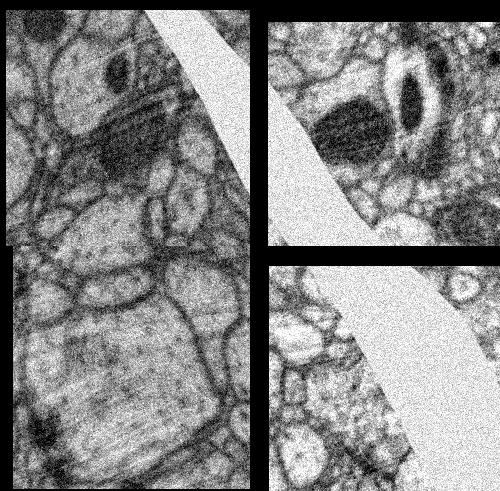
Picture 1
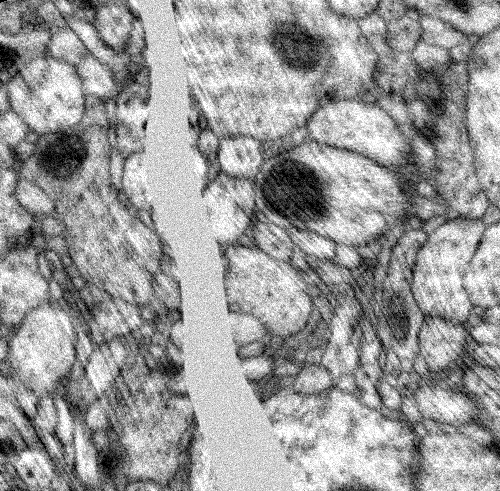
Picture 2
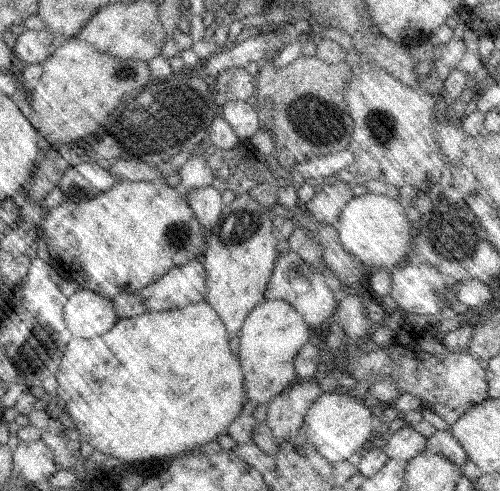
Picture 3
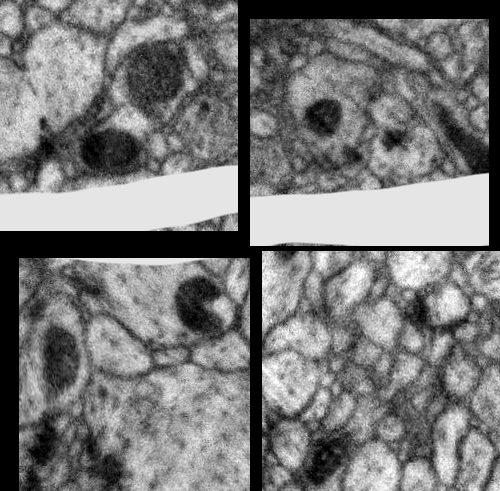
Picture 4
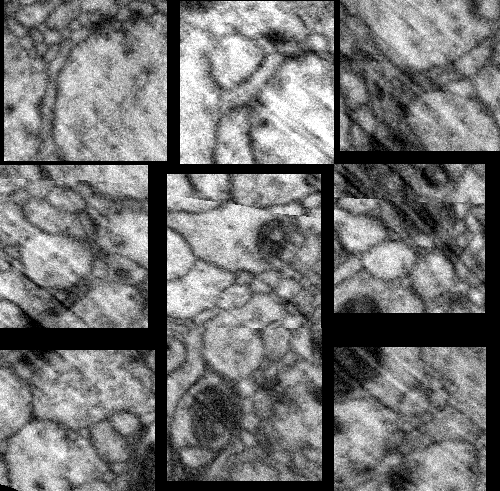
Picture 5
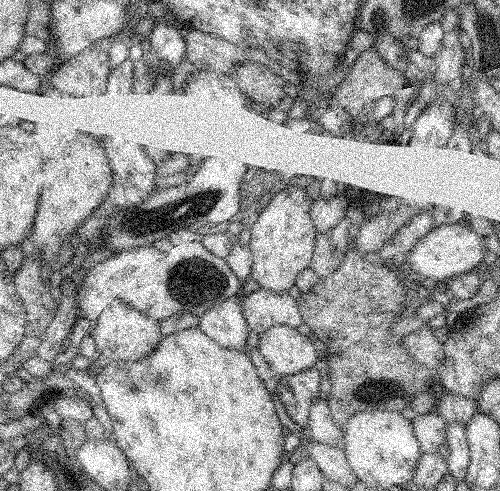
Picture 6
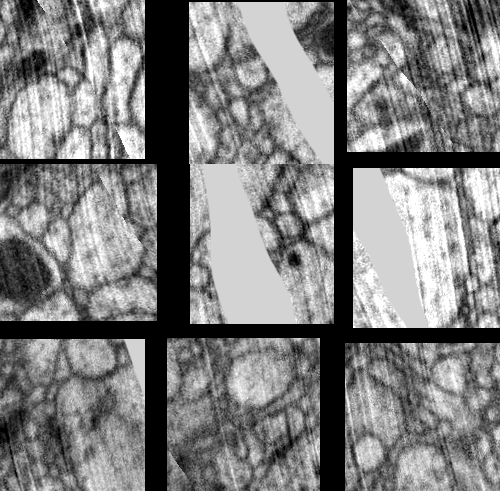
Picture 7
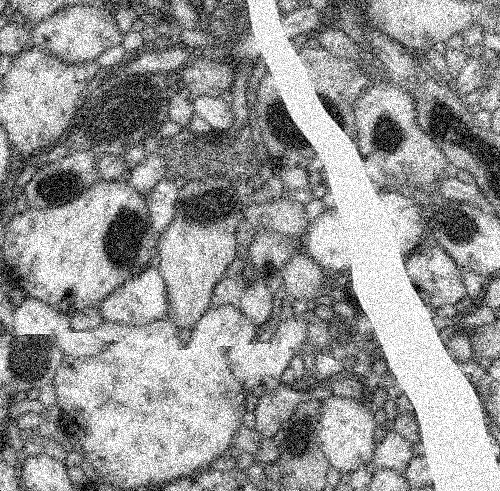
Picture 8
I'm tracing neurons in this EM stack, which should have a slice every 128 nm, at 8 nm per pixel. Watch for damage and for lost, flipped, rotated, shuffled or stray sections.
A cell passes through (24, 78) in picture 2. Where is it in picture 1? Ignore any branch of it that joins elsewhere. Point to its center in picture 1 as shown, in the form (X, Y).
(305, 456)

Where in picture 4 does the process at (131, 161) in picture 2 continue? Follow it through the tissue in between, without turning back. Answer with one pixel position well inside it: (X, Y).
(288, 380)

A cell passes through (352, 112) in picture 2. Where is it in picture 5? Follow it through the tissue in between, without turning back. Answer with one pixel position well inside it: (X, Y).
(233, 58)

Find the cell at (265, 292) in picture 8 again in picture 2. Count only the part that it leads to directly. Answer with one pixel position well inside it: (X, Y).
(227, 205)

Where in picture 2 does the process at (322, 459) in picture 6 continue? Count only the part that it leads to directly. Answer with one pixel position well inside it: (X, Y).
(63, 46)

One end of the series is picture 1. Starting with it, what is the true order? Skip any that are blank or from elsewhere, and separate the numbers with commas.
1, 5, 3, 8, 4, 7, 6, 2

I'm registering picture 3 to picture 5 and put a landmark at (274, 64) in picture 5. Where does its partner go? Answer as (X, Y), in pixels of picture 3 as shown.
(71, 279)

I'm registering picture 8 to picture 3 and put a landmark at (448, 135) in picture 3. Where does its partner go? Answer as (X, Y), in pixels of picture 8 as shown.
(450, 130)

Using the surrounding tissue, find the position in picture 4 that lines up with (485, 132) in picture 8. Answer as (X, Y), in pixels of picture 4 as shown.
(478, 124)

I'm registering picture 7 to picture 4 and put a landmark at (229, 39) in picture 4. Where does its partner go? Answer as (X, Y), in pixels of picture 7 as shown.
(433, 42)

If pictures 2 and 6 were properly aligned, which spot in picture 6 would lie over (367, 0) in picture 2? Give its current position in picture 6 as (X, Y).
(99, 447)

